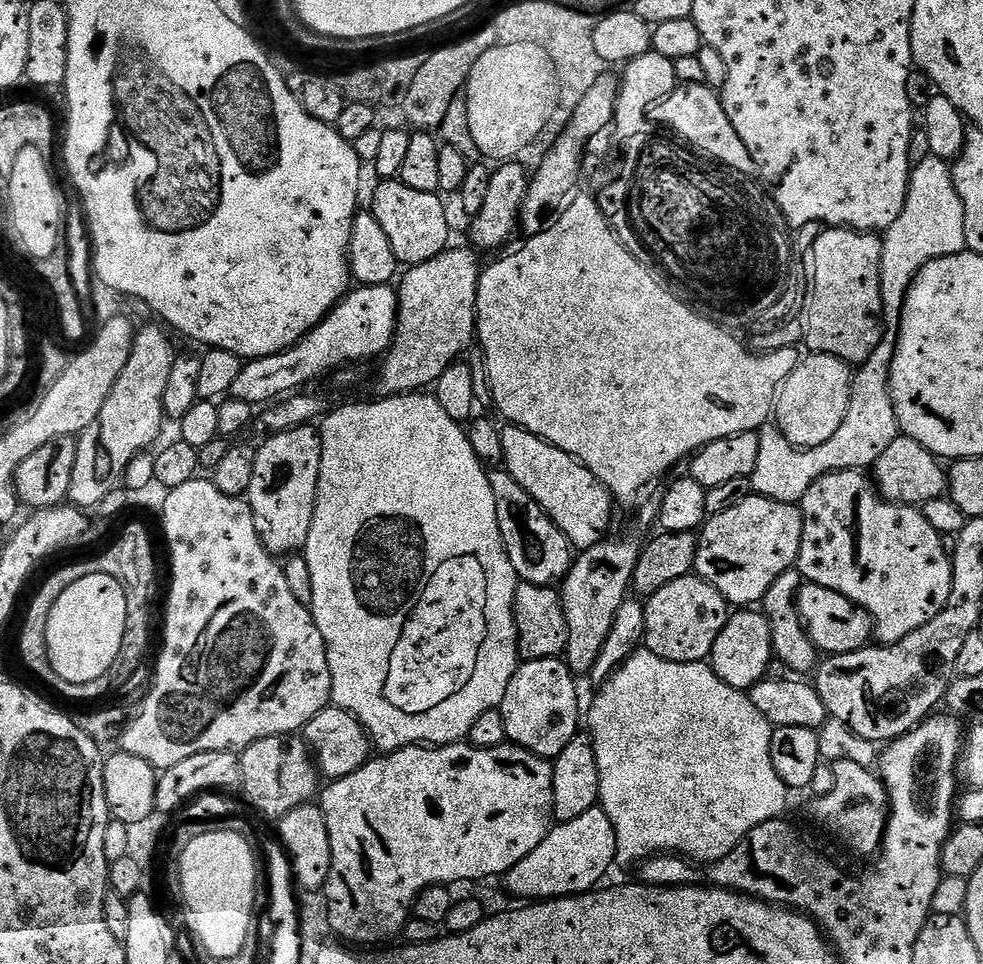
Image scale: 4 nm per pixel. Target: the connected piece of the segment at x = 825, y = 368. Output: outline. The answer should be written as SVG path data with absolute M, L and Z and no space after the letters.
M805 355L777 395L774 418L785 438L797 448L817 448L842 426L852 397L851 365L833 355Z

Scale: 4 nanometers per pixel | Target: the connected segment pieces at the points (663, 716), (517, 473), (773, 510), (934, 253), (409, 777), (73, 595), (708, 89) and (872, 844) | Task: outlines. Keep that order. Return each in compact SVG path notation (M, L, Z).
M641 647L612 675L612 679L604 681L597 692L600 693L592 700L590 735L594 742L594 754L598 758L599 807L603 808L606 818L610 818L614 825L617 865L639 866L651 856L661 854L679 854L692 862L715 862L726 858L735 848L741 847L758 826L781 819L785 815L790 789L784 785L782 778L778 778L778 770L774 770L774 758L770 758L774 725L766 719L762 710L758 710L758 706L754 706L747 691L722 682L722 678L718 678L718 674L707 663L670 662L666 658L658 658L658 654L654 654L649 648Z
M505 427L500 437L503 470L530 494L532 502L553 520L573 549L593 548L606 539L608 527L612 524L614 497L605 484L598 482L598 478L594 478L586 466L566 454L566 450L558 450L558 446L530 434L525 428Z
M753 494L731 510L717 516L709 516L699 533L700 546L696 555L695 575L705 580L722 598L736 610L748 610L759 605L765 598L766 592L782 574L796 568L796 559L802 550L802 534L804 530L804 515L799 507L786 502L774 502L765 496Z
M931 154L917 159L912 165L912 176L908 180L906 206L894 222L883 233L884 249L880 267L880 293L884 303L884 319L887 327L899 329L902 306L906 302L908 288L914 278L931 260L958 254L966 248L966 214L958 190L954 190L952 164Z
M457 742L455 744L446 744L443 746L413 746L410 748L400 748L396 752L389 752L387 754L377 755L375 758L369 760L366 766L362 766L362 770L358 770L354 774L350 774L341 780L331 781L323 789L322 795L319 797L318 806L324 812L326 818L326 830L330 834L330 854L332 855L332 865L330 866L330 874L328 875L328 882L322 889L322 896L328 899L328 924L341 936L344 941L352 946L360 946L356 944L384 944L387 940L392 940L395 936L399 937L403 933L409 920L413 919L414 909L416 907L416 900L422 894L422 890L426 890L435 884L449 885L454 882L462 882L463 880L469 882L484 882L489 878L503 877L505 872L517 864L522 862L522 858L526 858L526 854L530 854L530 850L534 850L534 846L538 846L546 838L550 825L553 823L554 817L552 815L552 766L545 757L535 756L532 752L527 752L524 748L517 748L511 742L505 742L499 748L474 748L467 742Z
M106 573L81 578L63 592L50 611L46 646L55 673L66 682L85 684L100 680L116 665L128 629L124 587Z
M677 83L675 90L652 109L650 120L653 125L661 124L662 127L677 132L689 149L703 154L709 161L733 168L735 172L740 172L744 176L759 177L758 162L750 158L746 142L738 138L738 130L734 130L730 117L722 106L719 91L709 84Z
M841 758L834 764L837 781L835 789L825 796L817 796L812 800L812 812L820 824L825 824L846 847L860 856L875 857L884 843L884 830L890 815L890 801L888 789L884 787L884 781L875 771L867 772L856 760Z

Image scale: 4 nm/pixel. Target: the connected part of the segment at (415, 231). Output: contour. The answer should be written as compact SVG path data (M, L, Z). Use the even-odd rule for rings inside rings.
M384 178L372 192L370 211L378 218L378 226L386 230L386 238L390 238L390 246L394 246L394 254L401 265L421 264L449 247L448 212L439 195L434 192L410 190L398 178Z

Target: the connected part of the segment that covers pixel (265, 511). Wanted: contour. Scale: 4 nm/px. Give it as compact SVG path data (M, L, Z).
M315 427L291 428L285 432L277 432L267 437L264 445L256 448L254 462L254 478L250 482L250 490L246 497L254 514L254 526L273 554L296 554L304 547L310 534L310 526L314 522L316 509L316 491L318 490L318 474L322 466L322 446L320 434Z

